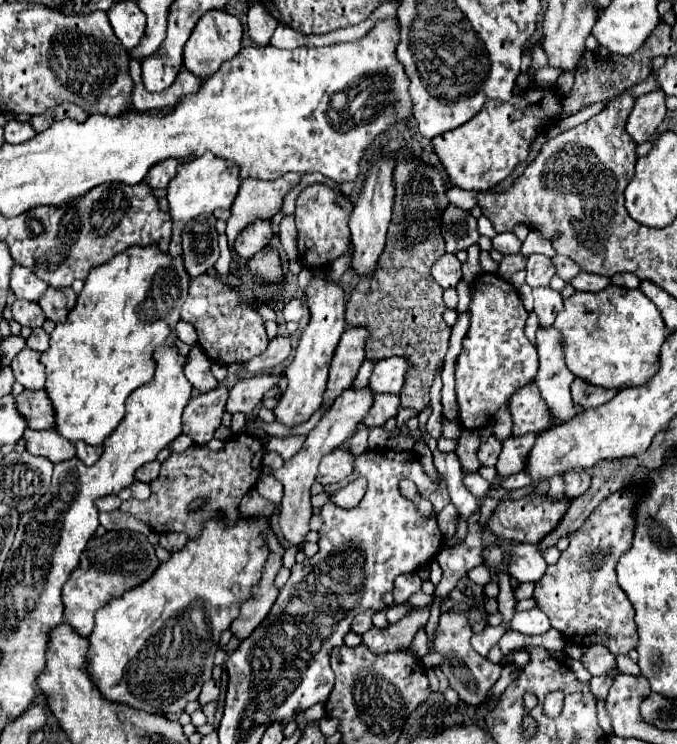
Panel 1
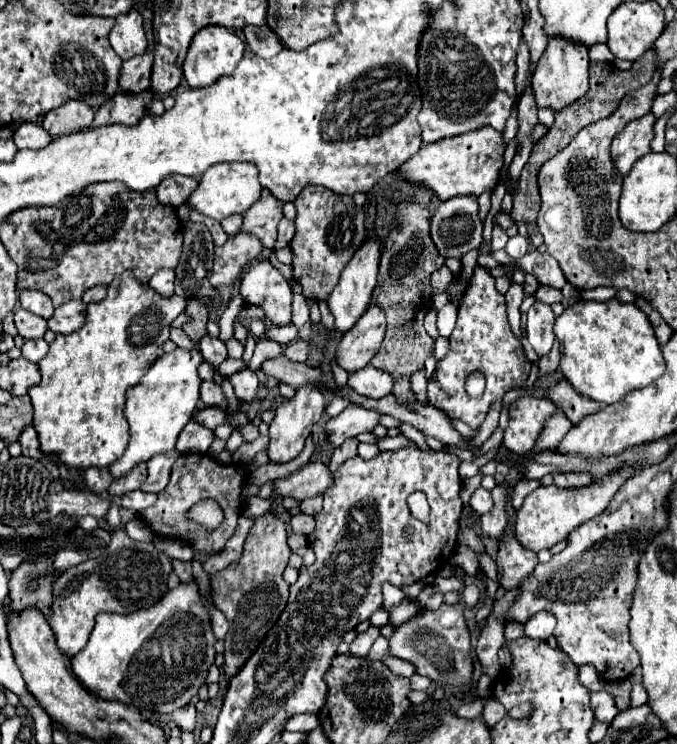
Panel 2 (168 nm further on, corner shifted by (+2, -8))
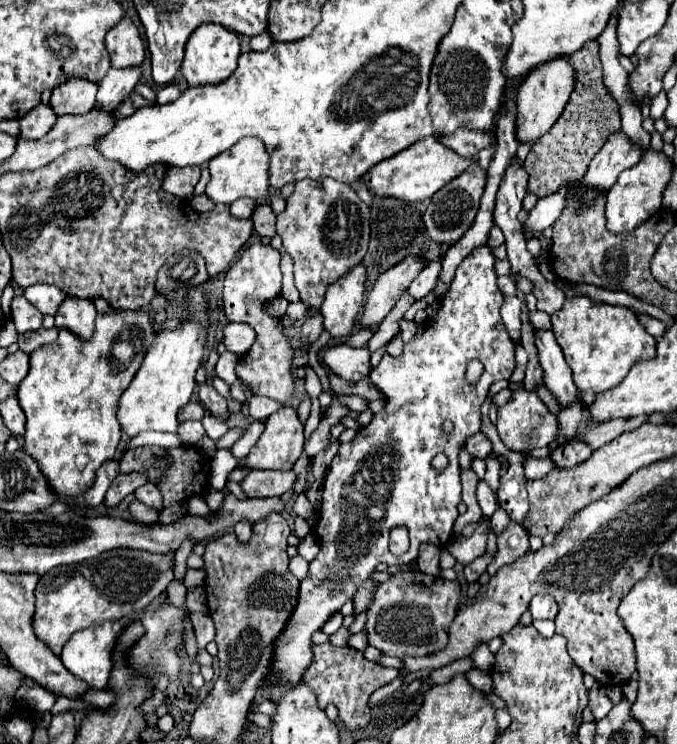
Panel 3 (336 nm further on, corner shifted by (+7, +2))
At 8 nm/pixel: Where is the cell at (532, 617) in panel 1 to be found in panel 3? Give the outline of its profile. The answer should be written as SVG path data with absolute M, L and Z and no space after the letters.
M536 594L530 602L530 612L534 618L554 620L558 614L558 602L552 600L550 594Z

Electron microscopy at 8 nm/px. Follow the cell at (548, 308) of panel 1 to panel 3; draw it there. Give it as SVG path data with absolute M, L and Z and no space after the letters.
M550 330L536 332L536 348L540 366L544 370L544 386L556 398L560 410L564 410L574 404L580 394L580 390L572 382L570 366L566 364L564 354Z

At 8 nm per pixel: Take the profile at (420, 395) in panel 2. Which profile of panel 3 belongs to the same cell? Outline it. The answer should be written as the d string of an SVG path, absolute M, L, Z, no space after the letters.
M400 320L400 336L402 336L402 340L404 342L410 342L412 338L414 338L414 334L416 334L416 322L408 322L408 320Z

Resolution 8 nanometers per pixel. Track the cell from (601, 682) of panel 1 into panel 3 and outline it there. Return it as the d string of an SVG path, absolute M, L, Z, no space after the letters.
M596 684L596 686L590 690L590 708L592 708L592 712L594 712L596 722L602 720L602 718L610 712L610 708L612 708L610 698L604 694L604 688L602 688L600 684Z

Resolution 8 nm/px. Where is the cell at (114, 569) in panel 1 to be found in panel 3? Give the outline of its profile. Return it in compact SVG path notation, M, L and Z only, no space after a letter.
M104 552L96 560L84 560L84 564L74 564L68 568L52 568L40 576L36 586L36 612L34 612L34 634L56 654L60 656L66 640L88 626L102 624L106 620L122 620L128 616L138 616L144 608L156 600L166 586L174 580L174 556L152 556L148 552Z

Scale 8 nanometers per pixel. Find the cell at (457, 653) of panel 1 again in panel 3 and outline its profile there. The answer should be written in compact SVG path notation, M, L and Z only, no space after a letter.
M396 572L390 580L374 588L374 598L366 608L368 644L386 656L426 656L444 650L448 644L448 624L456 614L460 598L458 580L434 578L424 572Z

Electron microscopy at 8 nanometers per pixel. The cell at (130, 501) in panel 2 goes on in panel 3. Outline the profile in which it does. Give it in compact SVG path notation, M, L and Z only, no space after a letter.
M144 484L144 486L140 486L140 488L136 490L136 498L138 498L140 502L144 502L146 506L150 506L150 508L156 508L156 510L162 510L162 508L164 508L164 506L162 506L162 494L160 494L158 486L154 486L154 484Z

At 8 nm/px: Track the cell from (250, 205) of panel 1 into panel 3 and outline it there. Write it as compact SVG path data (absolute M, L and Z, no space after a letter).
M262 204L254 210L252 214L252 222L254 222L254 230L260 234L260 236L276 236L276 214L272 212L272 208L268 204Z

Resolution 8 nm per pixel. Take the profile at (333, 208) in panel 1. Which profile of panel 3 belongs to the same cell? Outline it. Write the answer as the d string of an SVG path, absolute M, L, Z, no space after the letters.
M298 180L286 210L276 218L276 232L294 260L296 288L310 310L320 310L326 288L356 268L368 250L370 208L338 180Z

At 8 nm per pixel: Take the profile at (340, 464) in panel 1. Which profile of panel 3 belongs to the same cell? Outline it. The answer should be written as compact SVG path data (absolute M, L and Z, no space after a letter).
M250 470L246 478L240 482L240 486L248 498L272 498L292 490L294 482L296 482L294 470L290 472Z

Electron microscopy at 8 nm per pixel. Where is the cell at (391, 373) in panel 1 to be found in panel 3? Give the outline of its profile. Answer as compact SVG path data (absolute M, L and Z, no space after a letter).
M338 344L328 348L324 354L324 364L342 380L358 382L370 374L370 350Z

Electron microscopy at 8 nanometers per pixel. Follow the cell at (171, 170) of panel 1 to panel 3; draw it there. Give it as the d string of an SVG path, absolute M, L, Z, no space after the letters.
M170 168L164 178L164 190L180 198L192 198L198 180L200 168Z

